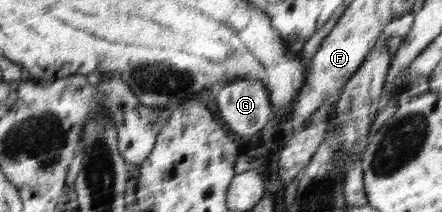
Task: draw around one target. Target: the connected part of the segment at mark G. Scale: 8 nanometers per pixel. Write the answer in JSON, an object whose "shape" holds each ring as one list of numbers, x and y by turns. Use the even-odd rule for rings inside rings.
{"shape":[[237,78,216,96,220,118,239,137,259,134,272,114,273,100,261,78]]}

